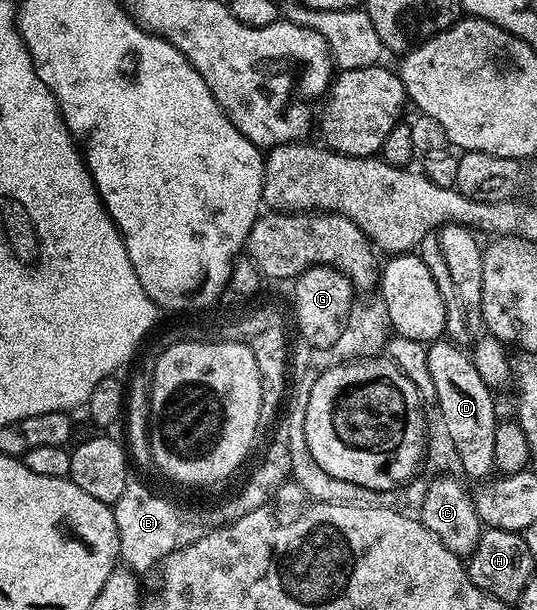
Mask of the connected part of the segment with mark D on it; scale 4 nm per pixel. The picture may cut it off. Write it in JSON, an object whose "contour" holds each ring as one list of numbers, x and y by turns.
{"contour":[[439,339,428,347,428,372,431,373,435,405,442,412,449,435,454,444,457,463,462,466,465,477,472,477,483,481,487,479,494,470,493,437,498,419,494,414,494,394,485,382,474,364,473,357,461,346,447,339]]}

